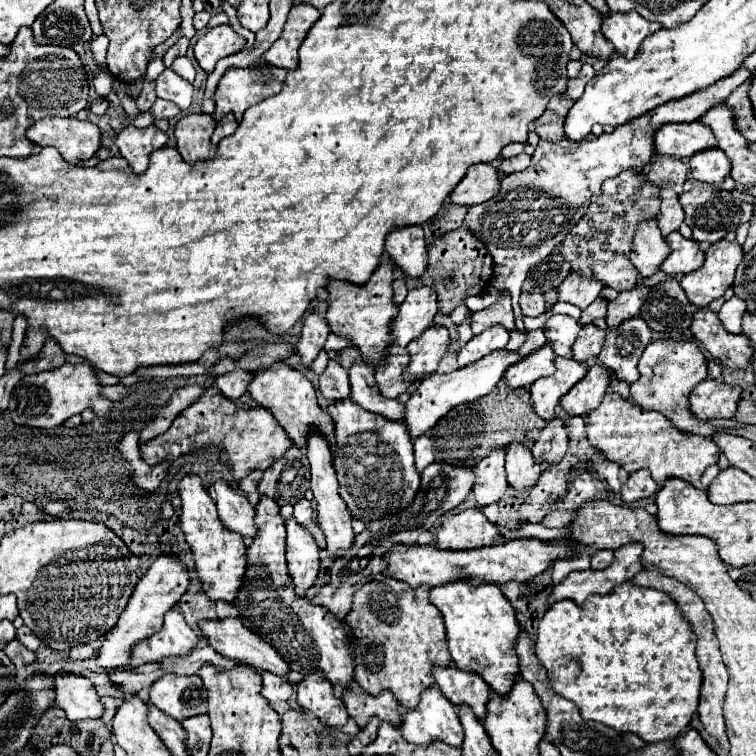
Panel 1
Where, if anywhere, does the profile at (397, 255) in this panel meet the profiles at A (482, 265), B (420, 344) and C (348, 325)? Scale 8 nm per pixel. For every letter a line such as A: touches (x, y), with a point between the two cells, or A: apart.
A: touches (424, 269)
B: apart
C: touches (391, 259)

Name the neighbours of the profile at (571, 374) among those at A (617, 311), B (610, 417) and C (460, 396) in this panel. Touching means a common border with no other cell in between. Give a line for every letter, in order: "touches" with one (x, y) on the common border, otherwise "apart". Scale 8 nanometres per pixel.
A: apart
B: apart
C: apart

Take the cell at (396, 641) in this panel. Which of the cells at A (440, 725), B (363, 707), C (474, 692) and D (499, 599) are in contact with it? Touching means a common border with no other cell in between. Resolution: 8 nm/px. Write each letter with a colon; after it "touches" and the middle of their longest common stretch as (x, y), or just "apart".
A: touches (419, 697)
B: touches (380, 691)
C: touches (433, 669)
D: touches (443, 623)

